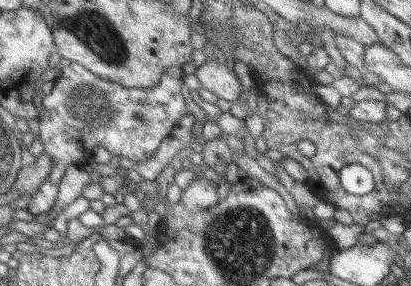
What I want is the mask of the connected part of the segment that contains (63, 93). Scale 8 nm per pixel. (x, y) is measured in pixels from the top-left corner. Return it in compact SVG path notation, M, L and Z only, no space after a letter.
M69 62L67 66L61 66L50 93L41 100L44 115L37 116L42 153L51 158L53 165L48 177L31 194L25 210L35 217L48 212L54 205L58 182L64 175L65 167L75 164L72 142L80 144L80 136L98 136L99 146L113 156L127 158L134 163L147 160L186 112L184 97L180 93L182 76L179 67L168 67L152 88L126 88L98 78L79 64Z

